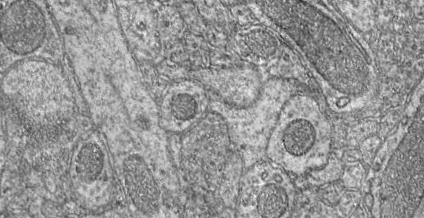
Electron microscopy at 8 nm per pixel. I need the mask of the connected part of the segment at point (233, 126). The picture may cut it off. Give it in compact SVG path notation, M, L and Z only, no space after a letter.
M265 77L257 100L248 107L235 107L225 103L216 93L209 92L209 111L219 114L226 122L232 145L242 158L245 170L257 162L267 159L267 146L280 112L285 103L303 89L295 80Z

